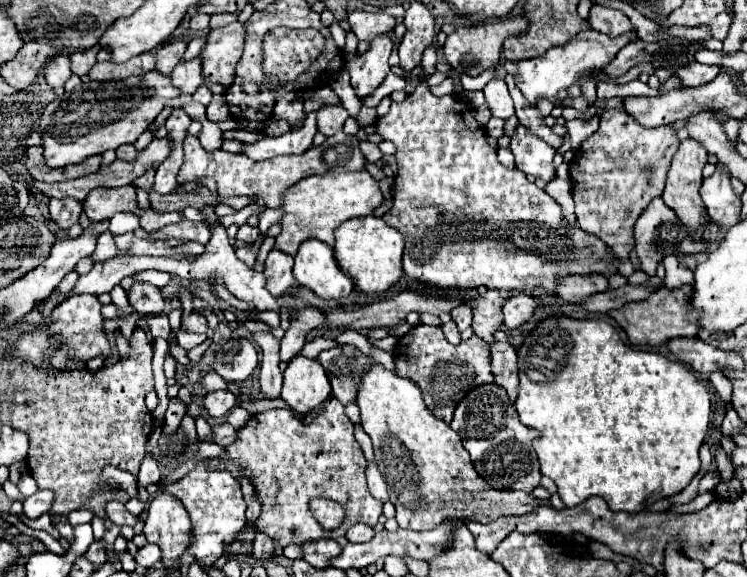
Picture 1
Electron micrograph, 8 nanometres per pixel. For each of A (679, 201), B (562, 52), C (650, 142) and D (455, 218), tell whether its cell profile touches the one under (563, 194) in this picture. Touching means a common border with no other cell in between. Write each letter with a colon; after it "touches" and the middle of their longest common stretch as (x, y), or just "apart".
A: apart
B: apart
C: touches (572, 197)
D: touches (560, 206)

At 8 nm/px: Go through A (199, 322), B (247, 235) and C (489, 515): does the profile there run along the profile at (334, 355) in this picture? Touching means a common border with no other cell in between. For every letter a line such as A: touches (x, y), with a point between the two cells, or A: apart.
A: apart
B: apart
C: touches (359, 381)

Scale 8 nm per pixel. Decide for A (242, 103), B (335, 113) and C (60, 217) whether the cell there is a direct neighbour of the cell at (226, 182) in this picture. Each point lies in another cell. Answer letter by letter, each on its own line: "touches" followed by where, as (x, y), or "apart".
A: apart
B: touches (334, 133)
C: apart

